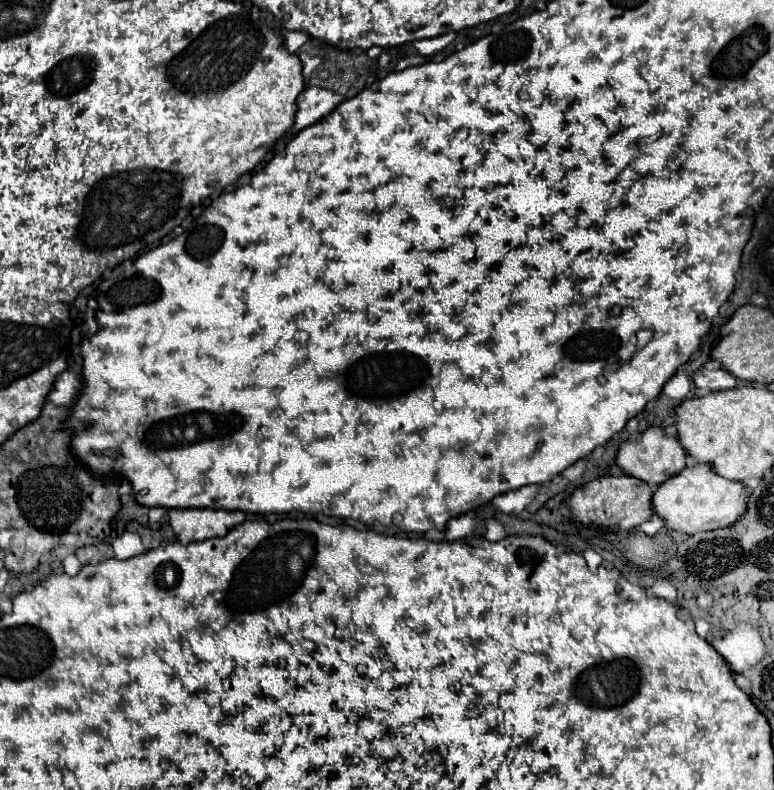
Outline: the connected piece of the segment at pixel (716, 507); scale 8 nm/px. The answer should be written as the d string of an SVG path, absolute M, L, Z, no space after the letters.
M692 464L686 466L672 480L660 484L652 496L652 512L664 520L668 530L682 534L696 534L704 530L726 528L744 514L744 486L712 472L710 466Z

